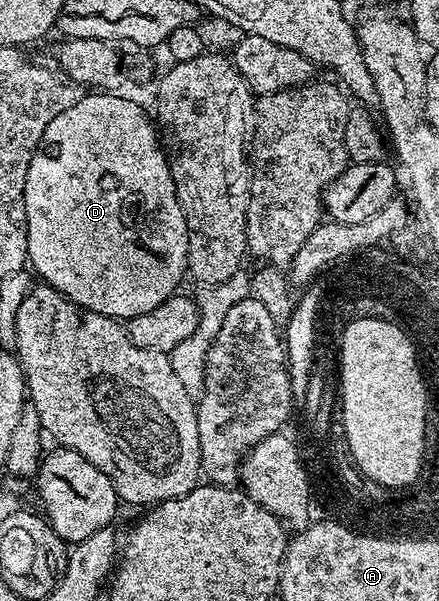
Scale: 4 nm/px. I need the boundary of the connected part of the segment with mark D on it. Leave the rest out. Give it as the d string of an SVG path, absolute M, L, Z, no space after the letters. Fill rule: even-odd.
M97 91L95 94L81 95L74 106L62 110L62 114L58 114L58 118L54 118L54 122L46 126L46 134L42 134L42 142L30 162L30 170L26 170L26 226L31 271L37 277L40 275L47 287L58 290L78 307L121 322L127 322L138 314L146 314L148 310L154 310L159 304L169 300L179 289L176 287L179 286L180 279L188 272L188 227L184 211L176 197L174 178L170 174L168 157L164 155L158 129L153 117L144 113L143 106L127 100L124 94Z

